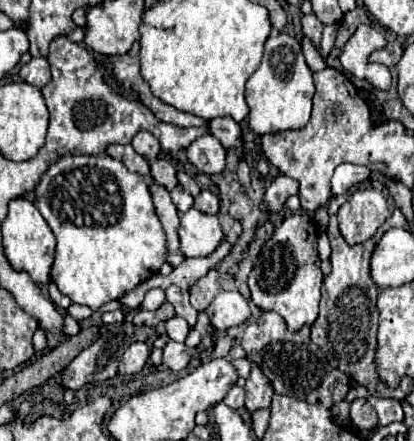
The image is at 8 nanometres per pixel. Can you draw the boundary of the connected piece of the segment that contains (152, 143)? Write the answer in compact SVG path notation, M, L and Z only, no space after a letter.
M138 131L136 137L132 139L132 147L134 147L142 157L146 157L148 161L156 159L158 153L160 153L160 143L158 143L158 139L156 139L150 131Z

